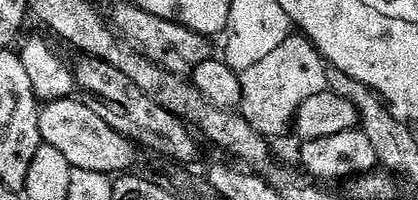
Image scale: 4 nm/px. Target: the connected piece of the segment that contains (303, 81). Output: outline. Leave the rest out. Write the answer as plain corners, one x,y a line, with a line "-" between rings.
293,36
286,39
270,56
265,56
254,68
246,68
240,74
242,100
238,110
244,119
262,135
263,138
275,140
279,134
293,129
296,113
310,96
318,96
328,89
329,67
324,57
317,52
310,39

